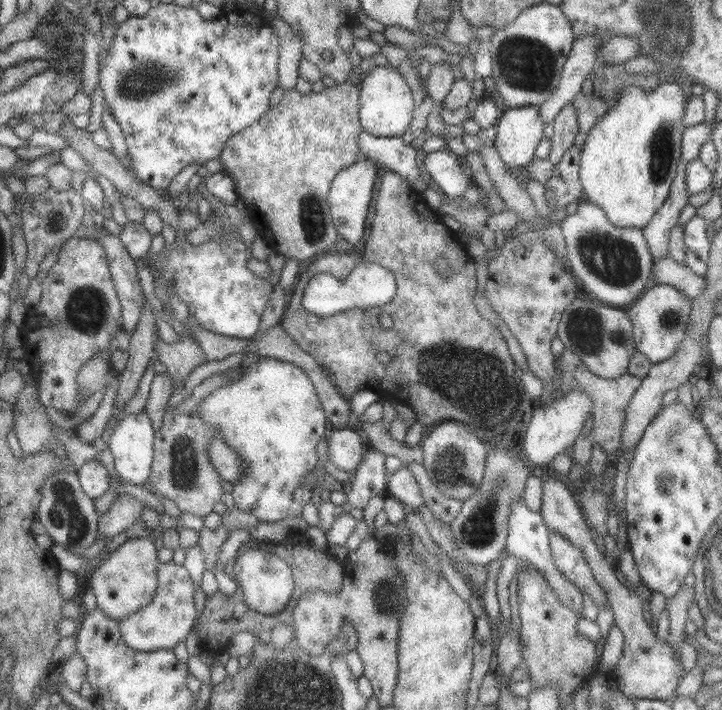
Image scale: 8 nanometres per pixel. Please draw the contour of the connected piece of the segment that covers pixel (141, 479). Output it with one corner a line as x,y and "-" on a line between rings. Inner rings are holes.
146,411
140,414
126,414
115,428
111,440
109,441
109,449
111,450
118,476
122,482
126,484
145,486
153,475
153,465
156,461
157,440
156,428
152,424
152,418
148,416

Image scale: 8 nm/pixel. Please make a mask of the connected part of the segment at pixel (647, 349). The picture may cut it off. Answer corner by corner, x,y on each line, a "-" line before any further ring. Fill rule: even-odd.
650,284
642,296
627,311
633,322
633,339
638,352
642,352
651,364
661,363
670,358
685,339
692,303
677,288
668,285

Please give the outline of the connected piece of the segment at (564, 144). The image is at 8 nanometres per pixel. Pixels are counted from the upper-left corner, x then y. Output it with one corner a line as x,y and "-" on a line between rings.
572,103
562,108
552,125
551,149
547,160
556,165
564,153
574,145
574,137
579,132
577,113

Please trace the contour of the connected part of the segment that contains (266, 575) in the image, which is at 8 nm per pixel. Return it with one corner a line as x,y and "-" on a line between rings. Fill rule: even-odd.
255,546
245,549
236,558
234,575
245,594
246,603
262,614
278,614
293,601
297,581
290,562
284,556
269,555

